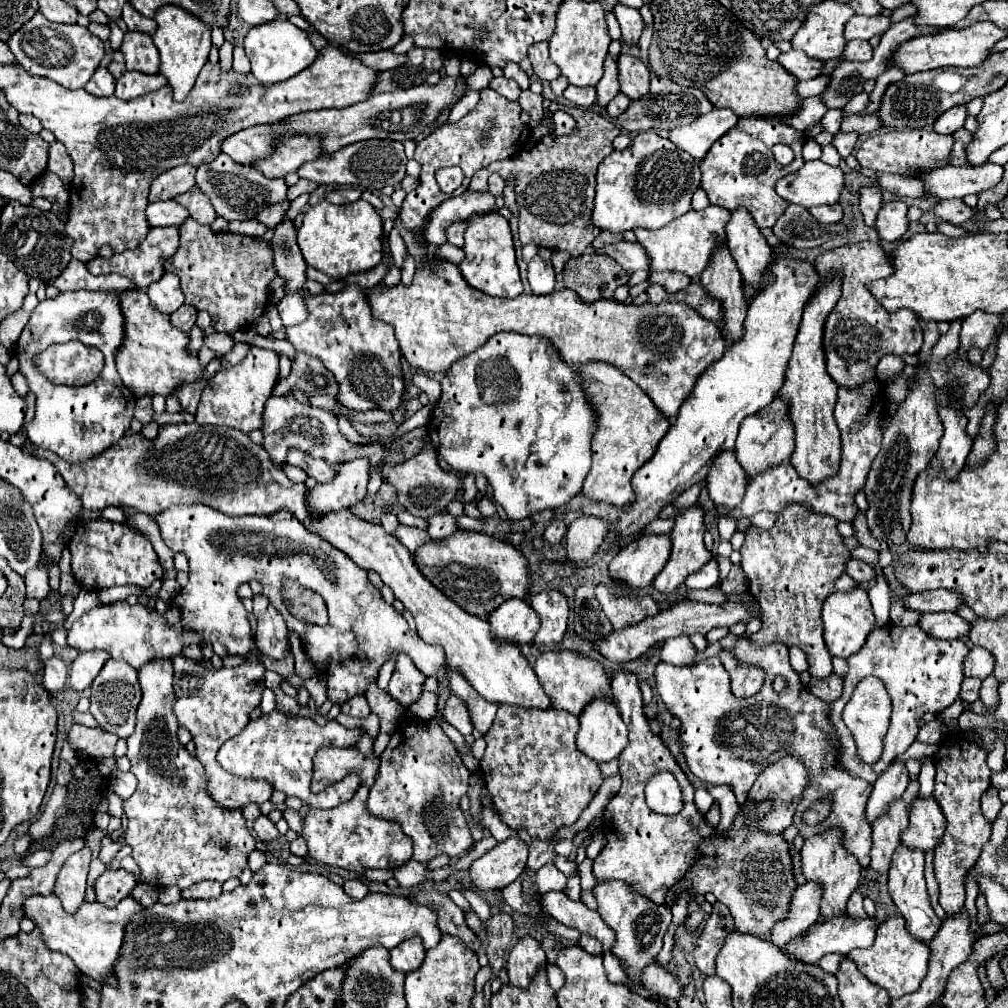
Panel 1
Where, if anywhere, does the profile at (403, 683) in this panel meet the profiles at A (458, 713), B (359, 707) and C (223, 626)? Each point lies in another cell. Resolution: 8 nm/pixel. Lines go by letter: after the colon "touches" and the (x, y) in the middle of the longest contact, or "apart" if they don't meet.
A: apart
B: apart
C: touches (414, 664)

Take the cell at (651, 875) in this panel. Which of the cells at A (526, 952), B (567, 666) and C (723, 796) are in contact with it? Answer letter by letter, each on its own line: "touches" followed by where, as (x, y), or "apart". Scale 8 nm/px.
A: apart
B: touches (610, 687)
C: touches (730, 828)

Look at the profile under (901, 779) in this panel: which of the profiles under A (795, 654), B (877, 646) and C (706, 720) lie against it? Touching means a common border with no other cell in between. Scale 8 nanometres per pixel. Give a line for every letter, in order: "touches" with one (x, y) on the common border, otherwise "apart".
A: apart
B: touches (883, 771)
C: touches (865, 807)

